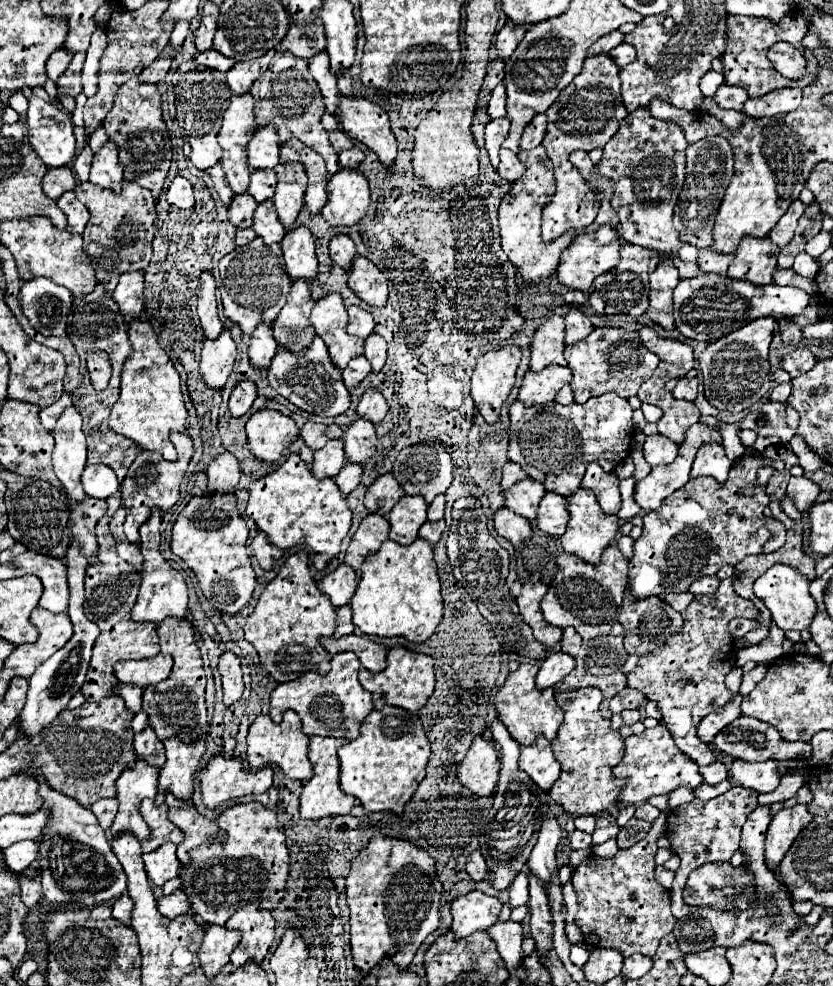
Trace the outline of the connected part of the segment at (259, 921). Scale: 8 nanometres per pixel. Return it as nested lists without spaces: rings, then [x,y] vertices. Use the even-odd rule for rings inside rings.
[[[251,902],[239,908],[225,926],[239,930],[243,936],[241,944],[231,954],[231,964],[243,966],[247,960],[261,964],[275,938],[275,920],[271,912],[263,910],[257,902]]]

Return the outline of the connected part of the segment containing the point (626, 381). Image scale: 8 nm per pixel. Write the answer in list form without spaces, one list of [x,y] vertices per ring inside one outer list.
[[[595,328],[591,336],[583,338],[579,344],[565,346],[565,360],[573,370],[571,388],[575,392],[575,402],[587,402],[605,392],[617,392],[621,398],[631,398],[637,394],[639,386],[651,378],[659,364],[659,358],[639,340],[639,332],[623,328]]]

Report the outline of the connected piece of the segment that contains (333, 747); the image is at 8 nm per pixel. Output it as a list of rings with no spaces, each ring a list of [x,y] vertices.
[[[315,736],[311,738],[311,746],[309,746],[309,760],[313,764],[315,776],[311,780],[305,782],[303,792],[301,792],[301,818],[305,820],[319,820],[325,816],[345,816],[351,812],[351,808],[355,806],[355,798],[347,796],[345,792],[339,790],[339,760],[337,760],[337,748],[347,744],[347,740],[343,738],[321,738]]]

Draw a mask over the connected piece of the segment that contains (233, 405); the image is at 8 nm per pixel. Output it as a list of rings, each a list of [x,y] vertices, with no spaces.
[[[243,380],[239,382],[233,392],[231,392],[231,398],[229,398],[229,414],[233,418],[241,418],[243,414],[249,412],[249,408],[253,406],[257,398],[257,388],[251,380]]]

